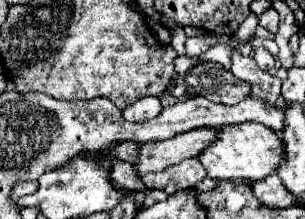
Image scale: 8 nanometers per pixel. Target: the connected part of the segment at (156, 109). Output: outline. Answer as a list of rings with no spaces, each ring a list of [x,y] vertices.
[[[142,97],[124,109],[124,119],[126,121],[146,121],[146,119],[158,117],[160,111],[162,111],[162,103],[158,97]]]

